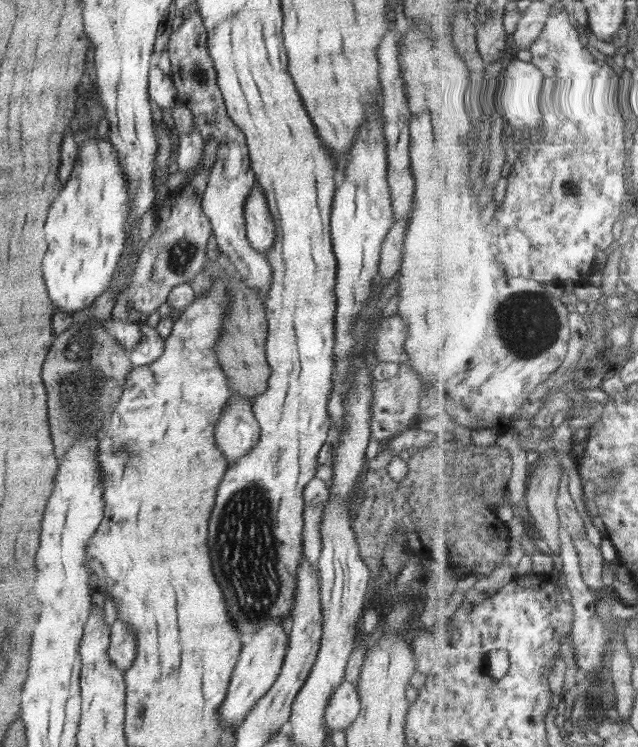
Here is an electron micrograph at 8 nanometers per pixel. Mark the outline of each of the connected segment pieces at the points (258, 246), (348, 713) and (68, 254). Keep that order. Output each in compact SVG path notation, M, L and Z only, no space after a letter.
M254 186L244 203L244 218L246 236L254 250L263 254L269 252L275 243L276 225L265 194L258 191L258 186Z
M342 680L342 685L330 695L330 701L325 710L326 726L332 731L346 731L359 715L360 709L361 702L356 685Z
M92 136L88 142L78 142L78 147L80 151L69 181L64 184L58 193L58 198L54 199L48 210L48 218L43 227L47 251L41 262L45 287L53 306L56 311L70 314L92 306L98 296L109 288L111 279L117 270L119 258L123 253L127 237L125 226L130 216L130 206L132 206L127 176L119 162L117 152L110 143L110 136L108 140Z

